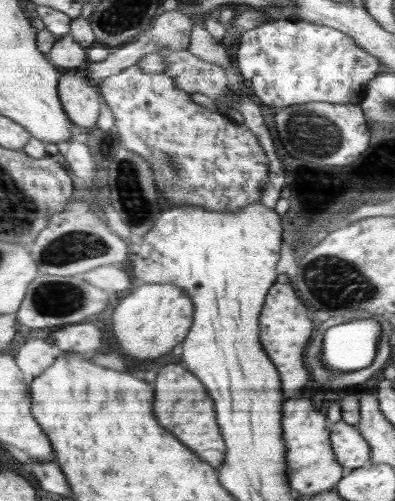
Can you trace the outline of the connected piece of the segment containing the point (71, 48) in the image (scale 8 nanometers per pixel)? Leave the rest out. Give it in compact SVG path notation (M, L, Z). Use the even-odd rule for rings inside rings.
M70 33L56 40L49 52L51 62L69 71L82 70L89 63L87 48L79 45Z

